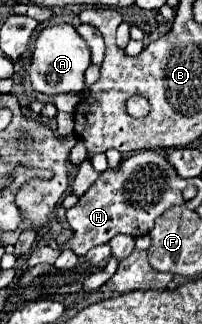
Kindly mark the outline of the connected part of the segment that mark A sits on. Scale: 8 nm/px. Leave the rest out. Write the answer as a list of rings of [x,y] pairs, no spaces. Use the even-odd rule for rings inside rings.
[[[52,25],[46,27],[38,39],[36,49],[30,63],[30,83],[34,91],[44,93],[48,97],[60,95],[60,93],[74,93],[80,95],[86,91],[84,85],[84,71],[90,65],[90,51],[86,47],[86,41],[76,33],[72,25]]]

